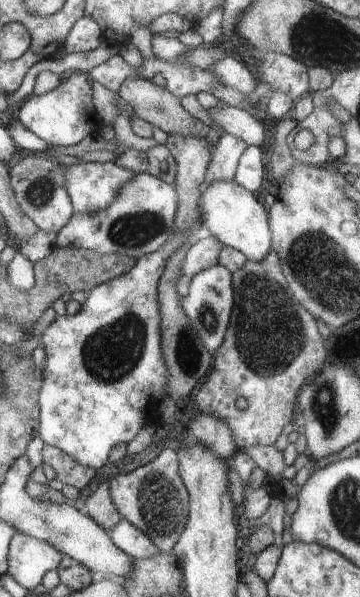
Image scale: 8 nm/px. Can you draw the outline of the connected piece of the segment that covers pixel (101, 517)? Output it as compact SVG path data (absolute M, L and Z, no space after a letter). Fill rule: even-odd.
M108 482L101 483L97 490L88 497L88 500L85 500L84 512L107 532L115 529L122 519L113 502Z

